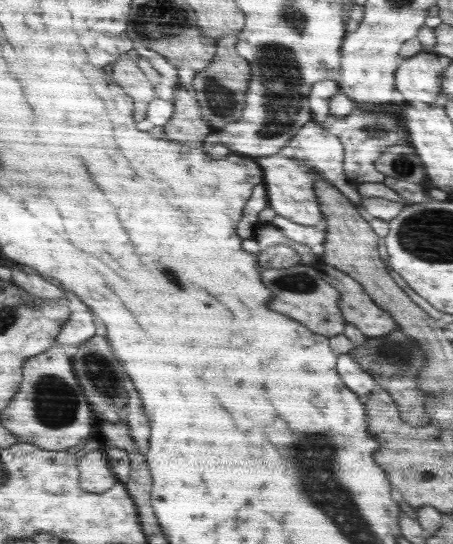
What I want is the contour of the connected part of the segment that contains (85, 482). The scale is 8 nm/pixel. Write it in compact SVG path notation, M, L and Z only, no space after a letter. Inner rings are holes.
M100 450L86 452L77 464L80 466L80 484L83 490L104 493L118 482L109 465L109 458Z

